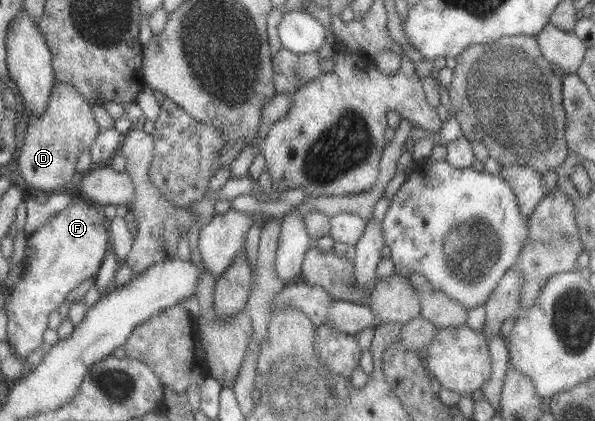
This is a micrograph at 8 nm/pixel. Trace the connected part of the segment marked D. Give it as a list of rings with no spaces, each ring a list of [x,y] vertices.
[[[55,82],[52,86],[47,106],[42,115],[28,115],[24,144],[18,151],[16,165],[20,177],[34,189],[60,191],[75,173],[76,157],[91,146],[92,140],[100,129],[87,102],[73,87]]]

